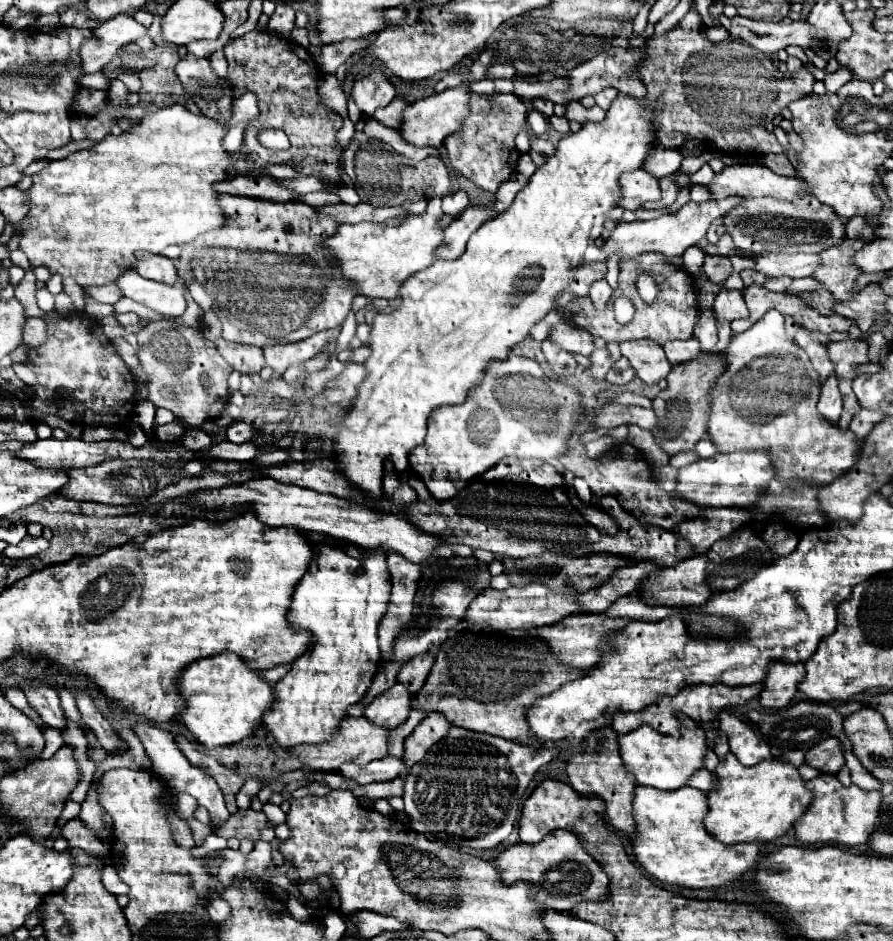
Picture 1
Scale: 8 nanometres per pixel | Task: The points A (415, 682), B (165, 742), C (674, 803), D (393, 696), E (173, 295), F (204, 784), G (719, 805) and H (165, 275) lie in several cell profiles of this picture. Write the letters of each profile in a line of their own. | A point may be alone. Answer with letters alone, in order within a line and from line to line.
A
B F
C
D
E
G
H

